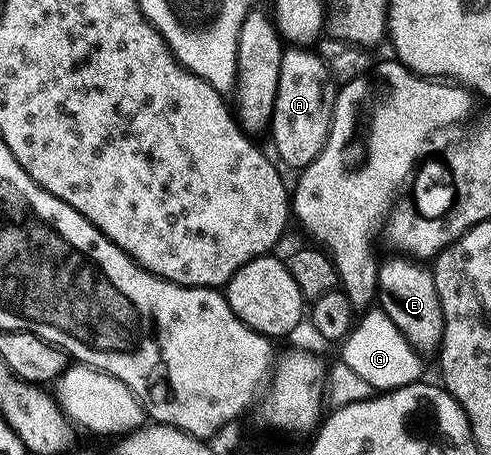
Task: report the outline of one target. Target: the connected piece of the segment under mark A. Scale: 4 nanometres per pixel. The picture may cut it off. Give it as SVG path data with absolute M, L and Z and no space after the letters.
M291 47L284 52L281 59L281 75L277 79L277 99L275 110L271 116L269 134L275 140L275 149L279 152L278 160L294 171L302 171L306 165L313 163L317 155L325 147L327 136L331 130L331 116L335 113L335 94L337 82L331 76L329 67L320 59L318 52L307 47Z

